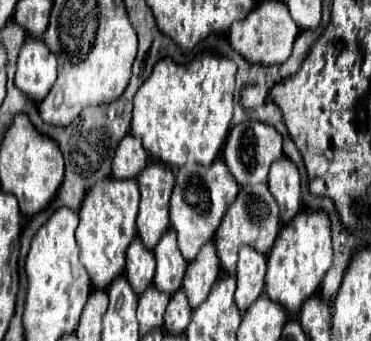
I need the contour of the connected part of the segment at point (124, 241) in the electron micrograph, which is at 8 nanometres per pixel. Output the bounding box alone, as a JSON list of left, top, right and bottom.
[77,177,139,289]

